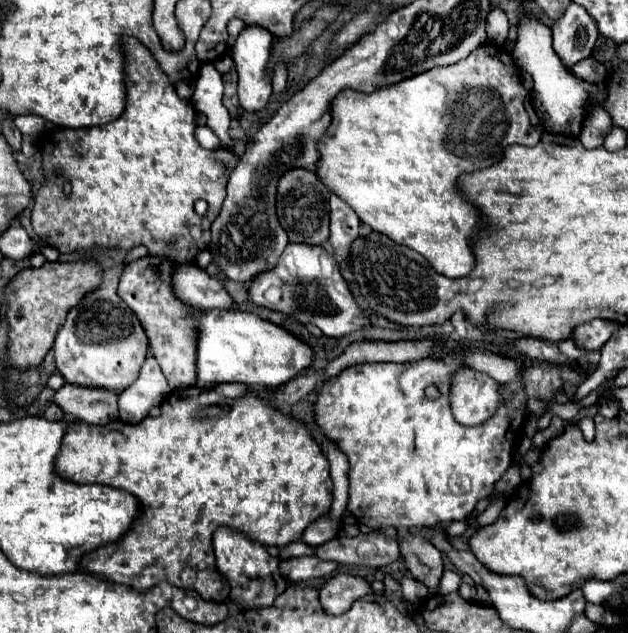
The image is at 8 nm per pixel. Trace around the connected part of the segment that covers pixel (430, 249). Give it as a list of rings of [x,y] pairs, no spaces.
[[[482,44],[476,50],[470,52],[468,58],[464,58],[462,62],[456,62],[452,66],[438,66],[434,70],[428,70],[426,74],[418,74],[406,82],[400,82],[398,86],[386,86],[380,88],[372,94],[362,94],[362,92],[354,92],[354,90],[344,90],[342,94],[338,94],[338,98],[334,98],[334,106],[332,106],[332,124],[326,132],[326,140],[322,138],[322,142],[318,144],[320,150],[320,162],[318,162],[318,178],[338,196],[342,196],[346,200],[346,204],[350,204],[354,208],[354,212],[358,214],[358,218],[368,224],[372,230],[386,234],[388,238],[392,238],[398,244],[404,244],[412,250],[416,250],[418,254],[422,254],[430,266],[446,276],[446,278],[464,278],[466,274],[470,274],[474,270],[474,252],[472,252],[472,236],[482,232],[482,224],[480,224],[480,210],[470,204],[466,200],[466,196],[462,194],[458,180],[462,174],[474,172],[478,168],[488,168],[496,164],[496,154],[504,154],[504,150],[512,144],[521,144],[524,146],[536,146],[542,137],[542,122],[532,106],[532,94],[522,86],[522,78],[520,78],[520,70],[516,68],[512,56],[496,44]]]

